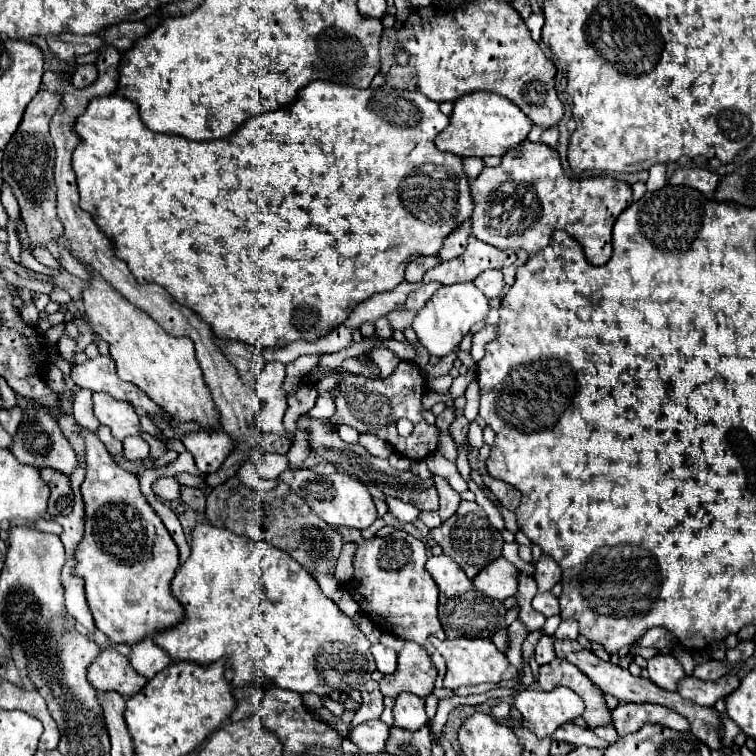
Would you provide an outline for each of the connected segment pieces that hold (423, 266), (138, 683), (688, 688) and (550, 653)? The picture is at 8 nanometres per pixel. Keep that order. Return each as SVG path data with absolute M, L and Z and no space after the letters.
M423 257L423 259L415 259L413 263L407 265L407 271L405 271L405 281L409 283L421 283L423 275L427 269L435 267L439 263L437 257Z
M105 649L99 653L99 657L89 665L87 679L95 689L117 691L123 697L131 697L147 683L147 677L139 675L129 665L129 659L115 649Z
M685 675L679 683L677 683L677 693L695 703L695 705L703 705L703 707L713 707L713 703L721 697L727 697L731 691L735 691L739 685L739 677L737 675L729 675L729 677L721 677L717 681L703 681L697 679L693 675Z
M541 637L539 643L535 645L535 661L539 665L547 665L555 659L555 651L553 651L553 639L551 637Z

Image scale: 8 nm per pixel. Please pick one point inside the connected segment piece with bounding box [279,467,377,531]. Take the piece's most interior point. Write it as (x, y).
(338, 499)

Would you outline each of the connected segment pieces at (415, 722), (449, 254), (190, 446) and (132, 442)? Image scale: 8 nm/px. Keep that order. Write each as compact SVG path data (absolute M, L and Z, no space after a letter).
M401 693L395 699L393 707L393 717L395 717L395 727L407 729L407 731L417 731L423 725L427 725L427 713L425 713L425 699L415 697L413 693Z
M463 223L463 227L459 227L459 231L455 231L455 235L447 237L447 243L443 243L443 249L439 251L439 259L451 261L455 257L461 257L467 249L469 235L471 235L471 223Z
M223 429L179 435L179 439L193 455L197 469L205 475L215 473L223 465L227 455L235 449L235 441Z
M127 437L123 439L123 455L131 461L145 459L149 455L149 445L141 437Z

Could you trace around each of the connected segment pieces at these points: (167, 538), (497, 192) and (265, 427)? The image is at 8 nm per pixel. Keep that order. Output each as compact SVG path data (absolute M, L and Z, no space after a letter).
M77 425L77 433L85 441L85 481L81 485L85 501L85 535L75 551L77 565L73 573L85 581L87 603L97 629L113 643L137 645L145 637L167 631L183 621L183 605L171 593L171 579L179 567L179 551L161 519L141 493L137 477L113 461L93 431Z
M523 141L519 147L509 149L503 155L503 161L499 167L485 167L481 175L471 183L471 193L475 201L475 209L471 217L473 235L481 239L483 243L489 243L499 249L525 249L529 255L533 255L549 245L553 231L563 229L575 241L579 241L587 259L593 265L605 265L611 259L613 223L633 203L631 187L625 181L619 181L615 177L601 177L601 175L571 179L565 175L555 149L547 147L545 143L531 143L531 141Z
M271 361L263 367L261 375L257 377L257 395L259 395L259 413L255 415L255 427L259 427L263 433L277 433L285 435L287 431L283 427L283 415L287 409L285 393L281 389L285 379L285 365Z

